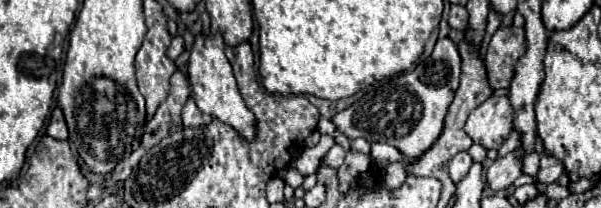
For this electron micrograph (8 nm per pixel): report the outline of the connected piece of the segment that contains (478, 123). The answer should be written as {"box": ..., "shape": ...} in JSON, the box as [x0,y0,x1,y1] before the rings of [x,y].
{"box":[465,96,515,150],"shape":[[[491,96],[481,106],[477,106],[465,124],[465,132],[475,144],[483,148],[499,150],[501,144],[513,132],[515,112],[507,96]]]}

